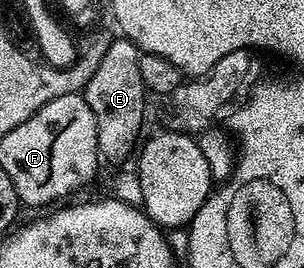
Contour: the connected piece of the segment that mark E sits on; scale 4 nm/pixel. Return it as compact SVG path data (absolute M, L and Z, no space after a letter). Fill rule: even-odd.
M127 39L109 40L108 50L98 63L94 75L82 90L90 111L94 111L94 123L98 127L98 147L101 158L120 161L128 152L135 150L136 139L144 125L144 95L146 88L139 71L140 49Z

